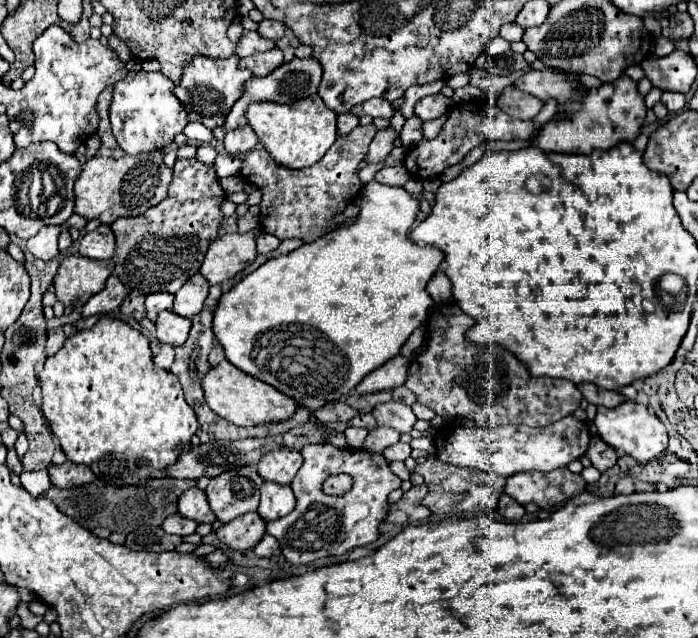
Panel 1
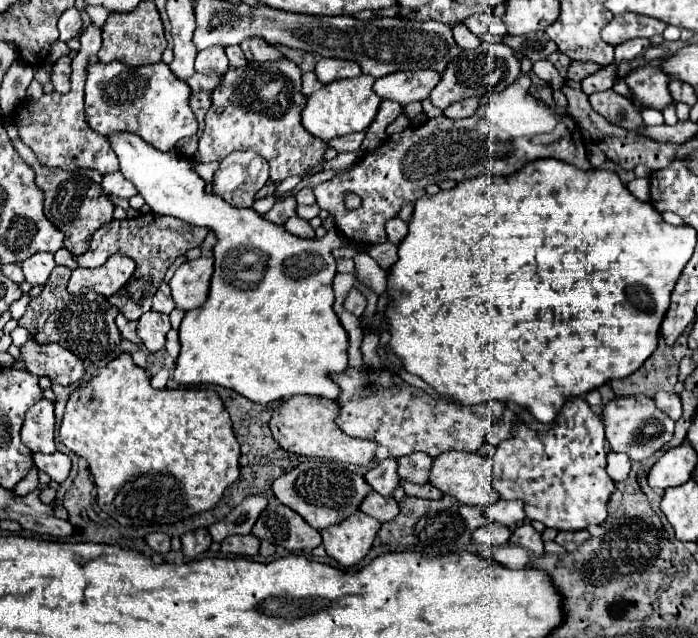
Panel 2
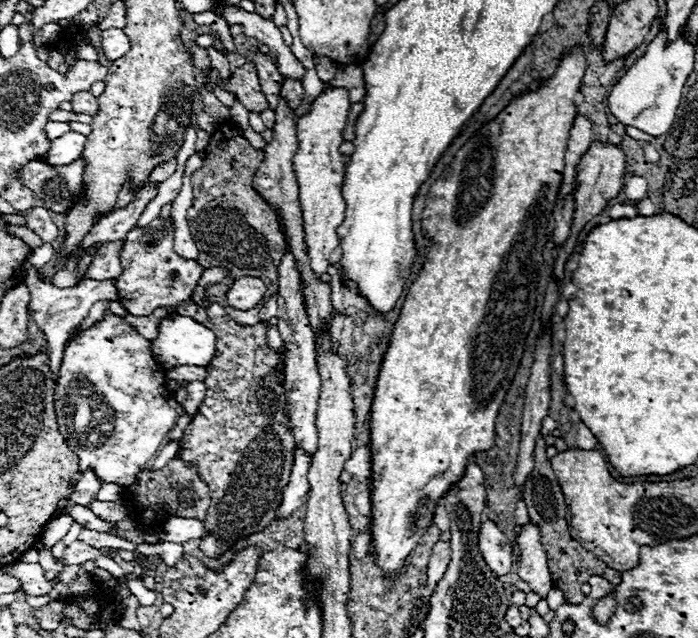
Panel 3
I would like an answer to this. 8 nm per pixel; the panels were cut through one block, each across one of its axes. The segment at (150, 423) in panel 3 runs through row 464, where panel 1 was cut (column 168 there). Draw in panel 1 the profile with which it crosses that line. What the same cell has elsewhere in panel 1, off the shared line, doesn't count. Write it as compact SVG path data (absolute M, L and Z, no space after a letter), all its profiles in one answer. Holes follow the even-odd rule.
M128 72L128 76L114 86L110 102L110 126L118 146L126 154L148 152L156 148L166 148L178 132L188 124L186 110L172 94L174 82L156 72Z

